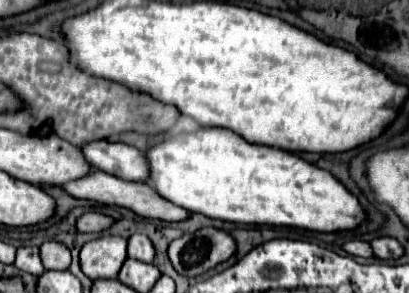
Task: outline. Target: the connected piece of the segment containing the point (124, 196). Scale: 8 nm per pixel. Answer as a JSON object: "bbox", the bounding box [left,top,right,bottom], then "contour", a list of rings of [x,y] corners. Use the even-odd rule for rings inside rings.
{"bbox":[64,172,192,222],"contour":[[[94,172],[92,176],[86,176],[86,178],[80,178],[78,182],[68,182],[64,186],[64,190],[68,194],[72,194],[74,198],[84,198],[84,200],[94,200],[94,202],[100,202],[100,204],[108,204],[108,206],[122,206],[122,208],[128,208],[128,210],[134,210],[138,216],[142,218],[154,218],[154,220],[162,220],[162,222],[182,222],[182,220],[188,220],[192,216],[192,212],[186,212],[184,208],[168,202],[166,198],[162,198],[154,186],[150,184],[140,184],[140,182],[126,182],[126,180],[120,180],[112,174],[106,174],[106,172]]]}

